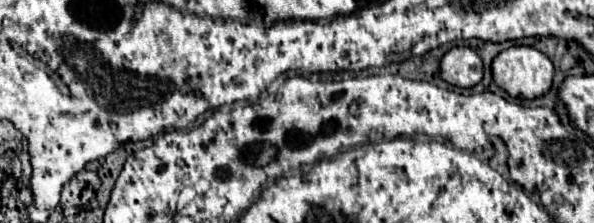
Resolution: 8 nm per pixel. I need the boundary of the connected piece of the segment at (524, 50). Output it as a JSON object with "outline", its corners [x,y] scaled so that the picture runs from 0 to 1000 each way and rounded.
{"outline":[[[860,206],[830,269],[830,359],[864,439],[897,448],[921,422],[931,341],[928,260],[894,206]]]}

